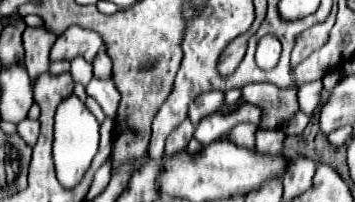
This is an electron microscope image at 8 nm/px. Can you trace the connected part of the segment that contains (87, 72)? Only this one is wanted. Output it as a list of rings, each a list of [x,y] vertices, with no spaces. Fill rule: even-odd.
[[[76,57],[71,62],[70,73],[75,79],[75,83],[87,85],[93,79],[93,67],[91,63],[87,63],[83,57]]]

